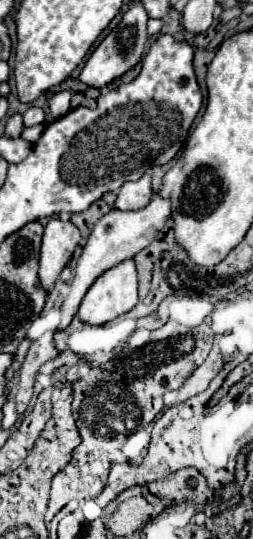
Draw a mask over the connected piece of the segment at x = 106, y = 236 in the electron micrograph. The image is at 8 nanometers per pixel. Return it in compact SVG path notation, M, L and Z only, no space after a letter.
M153 194L153 200L147 208L135 210L135 212L123 212L123 210L111 210L105 216L101 216L101 220L95 224L81 258L77 260L77 268L75 268L75 278L71 282L71 290L67 294L67 298L61 304L61 322L57 326L57 330L65 330L73 316L79 310L79 304L83 300L83 296L87 294L87 290L91 288L91 284L109 268L121 264L123 260L133 258L137 252L141 252L143 248L147 248L153 238L157 236L157 232L163 228L163 224L167 222L171 214L171 202L163 200L159 194Z

